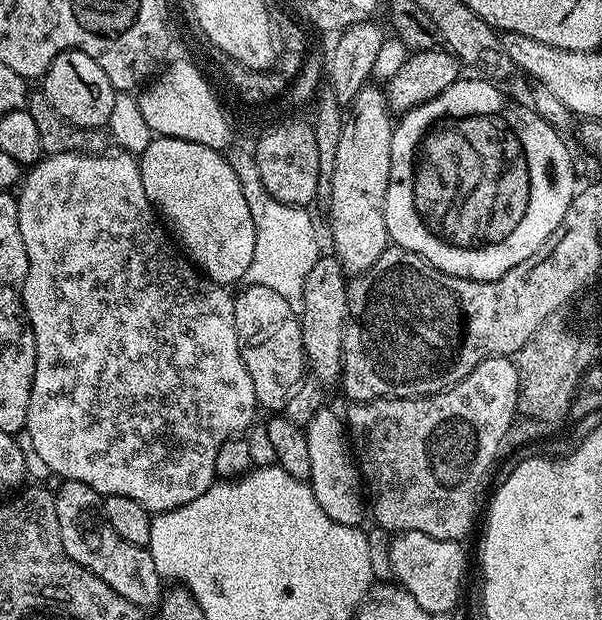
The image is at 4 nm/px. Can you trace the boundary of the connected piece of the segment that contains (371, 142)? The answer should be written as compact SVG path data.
M374 84L357 92L345 114L337 160L333 160L331 185L331 242L333 253L344 271L367 270L389 245L385 224L385 196L391 179L391 145L393 114L388 109L387 95Z

